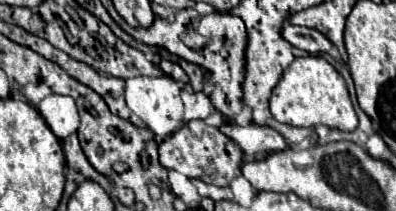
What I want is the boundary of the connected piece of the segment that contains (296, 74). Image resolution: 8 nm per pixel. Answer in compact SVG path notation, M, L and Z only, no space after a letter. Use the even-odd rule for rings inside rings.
M297 57L279 79L269 99L271 115L279 123L295 127L327 125L339 131L353 131L357 127L357 115L351 105L345 81L323 57Z

